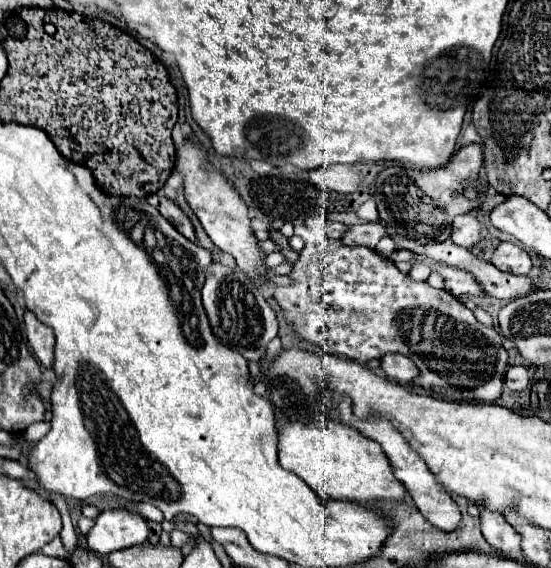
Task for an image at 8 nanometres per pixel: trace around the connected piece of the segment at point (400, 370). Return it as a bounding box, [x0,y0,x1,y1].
[379,354,419,382]

